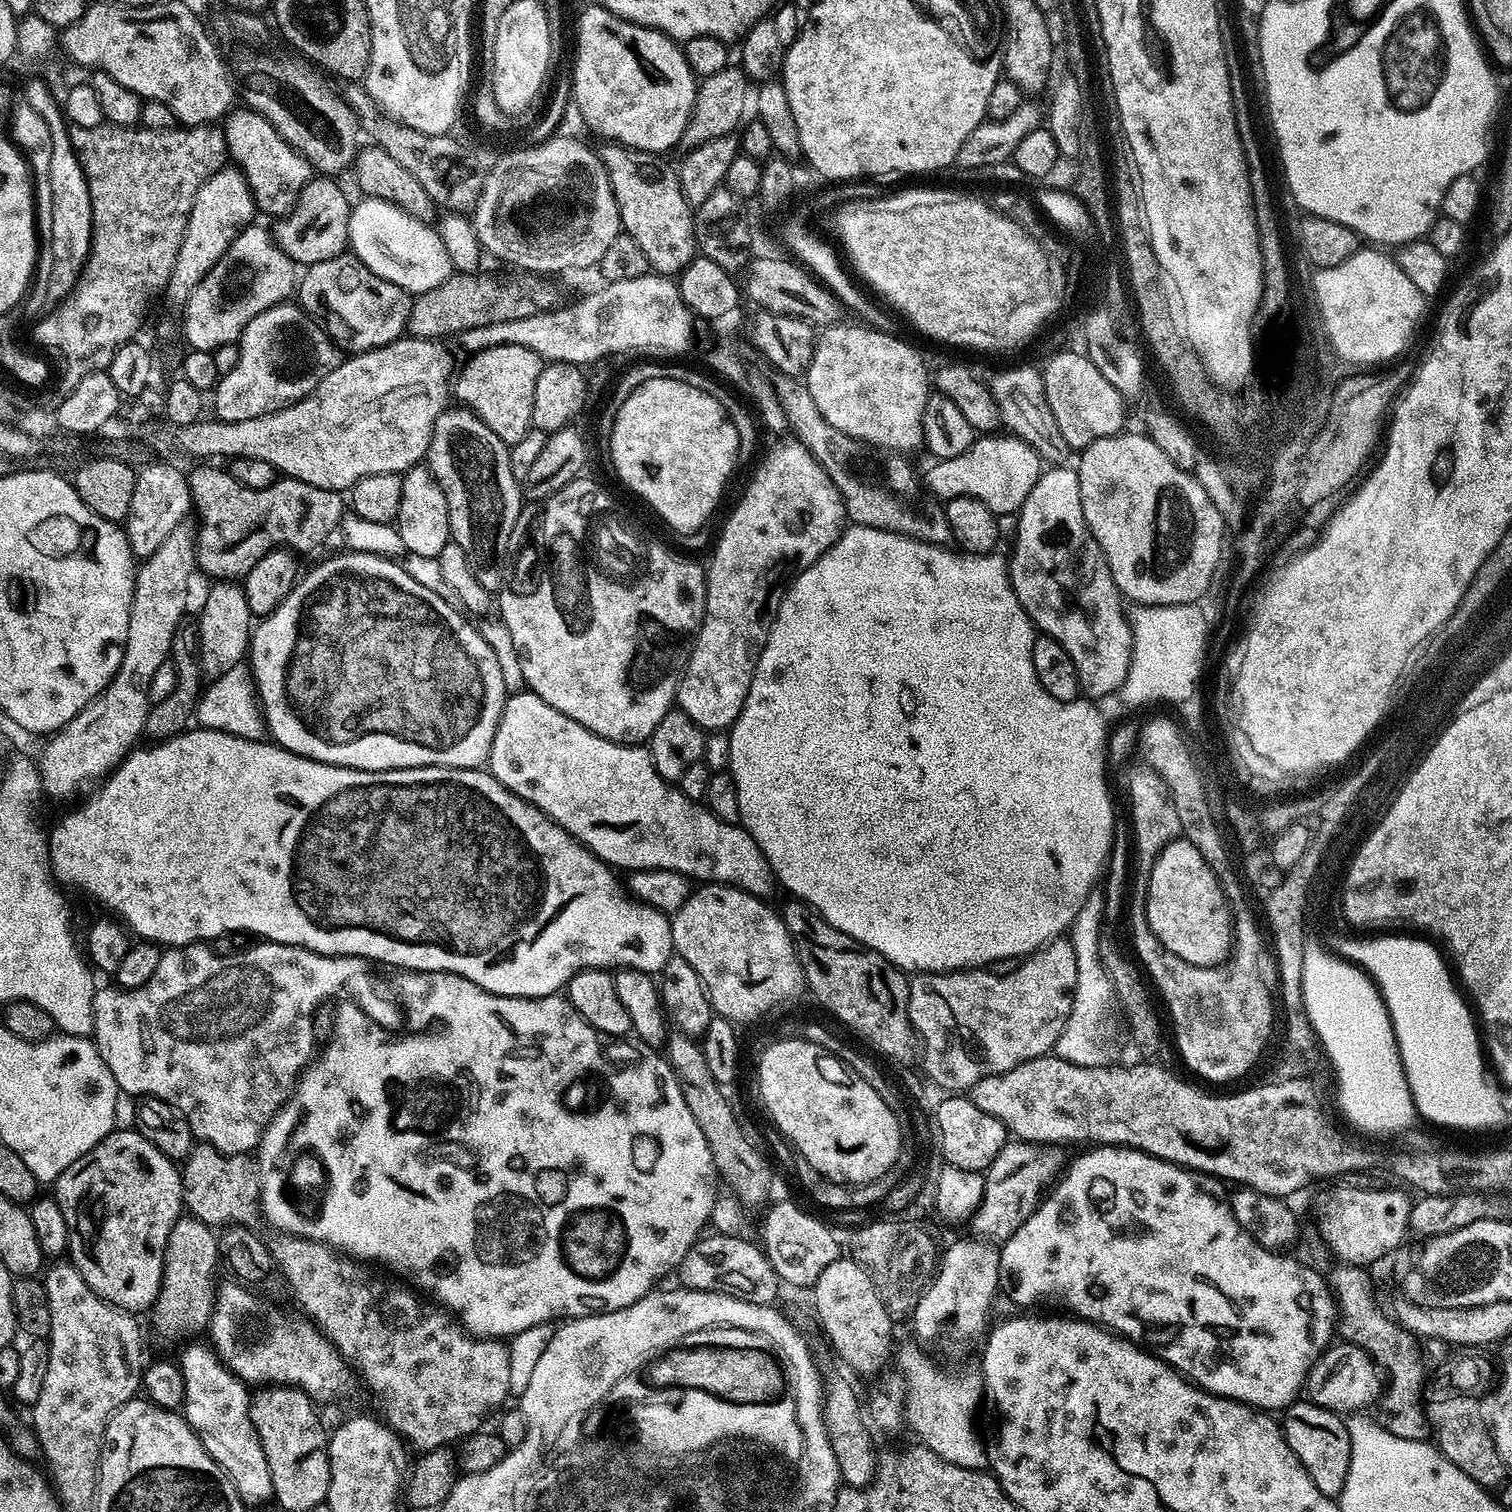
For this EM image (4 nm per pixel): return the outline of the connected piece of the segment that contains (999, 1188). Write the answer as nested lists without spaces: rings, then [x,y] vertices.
[[[1027,1140],[1005,1144],[998,1158],[994,1158],[988,1167],[984,1178],[984,1197],[980,1209],[970,1221],[971,1227],[976,1227],[980,1231],[977,1233],[989,1241],[1009,1240],[1014,1230],[1018,1230],[1018,1226],[1022,1226],[1022,1222],[1026,1222],[1026,1218],[1030,1218],[1030,1214],[1036,1211],[1049,1185],[1061,1175],[1066,1164],[1064,1152],[1065,1149],[1060,1146],[1029,1144]]]

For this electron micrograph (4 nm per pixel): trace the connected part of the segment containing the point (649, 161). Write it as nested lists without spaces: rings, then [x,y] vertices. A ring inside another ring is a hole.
[[[605,143],[602,148],[604,168],[608,171],[610,184],[616,195],[620,211],[620,227],[630,238],[642,246],[648,259],[649,269],[662,276],[676,278],[686,265],[698,254],[693,205],[688,203],[681,188],[681,177],[675,167],[667,164],[663,155],[643,152],[637,148],[625,148],[622,144]]]

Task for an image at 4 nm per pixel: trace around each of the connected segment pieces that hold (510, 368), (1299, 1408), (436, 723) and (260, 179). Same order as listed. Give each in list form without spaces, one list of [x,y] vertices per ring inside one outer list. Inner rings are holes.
[[[498,345],[483,349],[467,357],[468,365],[459,369],[454,380],[454,396],[463,407],[473,414],[502,442],[514,445],[532,427],[534,414],[534,386],[538,386],[538,374],[544,369],[545,361],[534,350],[520,345]]]
[[[1311,1402],[1290,1404],[1283,1409],[1282,1416],[1286,1442],[1290,1450],[1294,1450],[1298,1462],[1302,1462],[1306,1474],[1310,1474],[1310,1482],[1314,1482],[1322,1494],[1340,1497],[1346,1486],[1346,1474],[1350,1474],[1350,1434],[1347,1423],[1337,1413]]]
[[[344,550],[341,556],[322,561],[317,568],[310,569],[305,576],[303,573],[297,579],[289,596],[255,625],[252,634],[250,669],[267,731],[270,736],[272,734],[271,739],[288,752],[304,756],[307,760],[367,772],[385,772],[391,768],[480,768],[487,765],[494,734],[500,725],[500,716],[504,713],[506,693],[502,670],[498,670],[498,658],[494,658],[494,650],[486,646],[483,631],[471,623],[475,624],[457,605],[442,602],[442,598],[426,590],[422,582],[414,582],[403,563],[395,559]]]
[[[247,106],[233,107],[223,117],[222,127],[224,130],[224,142],[228,147],[231,163],[243,172],[246,182],[252,191],[252,198],[256,202],[257,209],[261,213],[269,212],[272,218],[279,217],[287,212],[300,191],[308,185],[309,180],[313,179],[314,169],[308,163],[308,159],[294,151],[278,134],[278,130],[274,130],[274,126],[270,126],[270,122],[266,122],[266,118],[262,118],[262,114],[253,112]]]

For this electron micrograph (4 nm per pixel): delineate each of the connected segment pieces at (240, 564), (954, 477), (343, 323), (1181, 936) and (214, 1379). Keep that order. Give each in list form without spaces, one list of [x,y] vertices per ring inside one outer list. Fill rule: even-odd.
[[[196,468],[193,472],[187,473],[188,488],[192,492],[192,503],[195,511],[200,511],[200,532],[195,533],[196,537],[196,562],[199,571],[205,572],[208,576],[216,576],[220,582],[236,582],[239,581],[247,572],[254,570],[254,562],[258,562],[258,558],[262,558],[268,552],[277,550],[291,550],[293,553],[308,552],[311,548],[316,548],[331,532],[335,533],[339,529],[340,522],[344,518],[346,511],[346,500],[343,495],[334,490],[322,490],[318,486],[310,486],[310,482],[302,482],[301,480],[293,480],[291,478],[278,478],[270,486],[266,486],[262,490],[250,490],[250,486],[242,486],[232,477],[231,471],[220,468]]]
[[[1011,434],[981,435],[965,452],[958,454],[958,458],[936,460],[933,465],[922,480],[926,488],[928,483],[927,491],[937,501],[947,502],[963,496],[978,498],[982,506],[990,506],[990,510],[1000,518],[1011,512],[1012,515],[1019,513],[1042,471],[1042,461],[1037,452],[1025,440]]]
[[[341,254],[326,262],[307,265],[298,280],[298,303],[313,317],[323,317],[324,304],[332,317],[326,328],[341,349],[349,353],[381,348],[405,335],[413,297],[406,290],[378,278],[358,257]],[[349,348],[349,349],[348,349]]]
[[[1181,838],[1170,842],[1158,854],[1152,863],[1152,873],[1148,879],[1148,899],[1144,901],[1144,909],[1148,915],[1148,925],[1152,933],[1178,958],[1200,968],[1220,966],[1229,959],[1233,951],[1233,921],[1228,900],[1220,889],[1219,880],[1188,839]]]
[[[188,1346],[178,1357],[182,1378],[186,1382],[182,1415],[196,1432],[196,1437],[206,1446],[210,1458],[230,1478],[245,1505],[264,1504],[273,1499],[270,1466],[266,1462],[266,1450],[254,1430],[254,1422],[248,1413],[250,1388],[239,1380],[229,1368],[225,1368],[211,1347]]]

